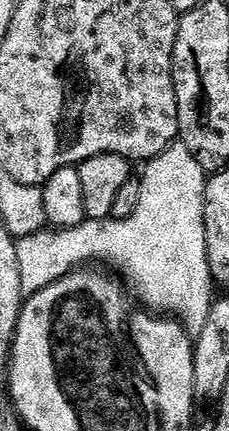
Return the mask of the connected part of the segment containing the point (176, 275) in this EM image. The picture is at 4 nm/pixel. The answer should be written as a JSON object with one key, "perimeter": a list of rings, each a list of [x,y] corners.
{"perimeter":[[[174,142],[167,150],[161,152],[155,159],[150,160],[146,164],[147,167],[141,174],[141,201],[137,201],[137,209],[133,209],[133,213],[127,219],[113,219],[106,221],[101,219],[87,219],[76,227],[64,227],[62,229],[44,229],[36,232],[35,235],[25,236],[16,242],[17,249],[17,266],[21,268],[21,289],[24,296],[30,297],[38,293],[41,289],[48,287],[53,281],[60,279],[69,272],[82,268],[84,265],[91,265],[96,259],[99,263],[112,263],[113,266],[119,267],[119,271],[124,275],[124,280],[131,279],[130,286],[133,288],[134,294],[143,298],[142,306],[150,309],[155,313],[166,313],[168,316],[174,317],[178,322],[187,328],[192,336],[198,337],[201,329],[205,329],[205,321],[209,321],[209,309],[213,302],[213,294],[211,295],[211,287],[213,288],[213,280],[211,278],[211,266],[207,260],[207,238],[205,237],[205,221],[203,220],[203,194],[207,192],[207,179],[201,164],[195,160],[193,153],[189,153],[189,149],[181,142]]]}

